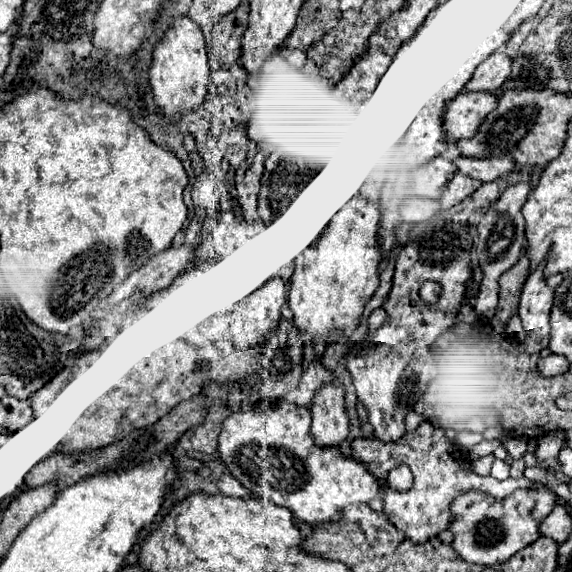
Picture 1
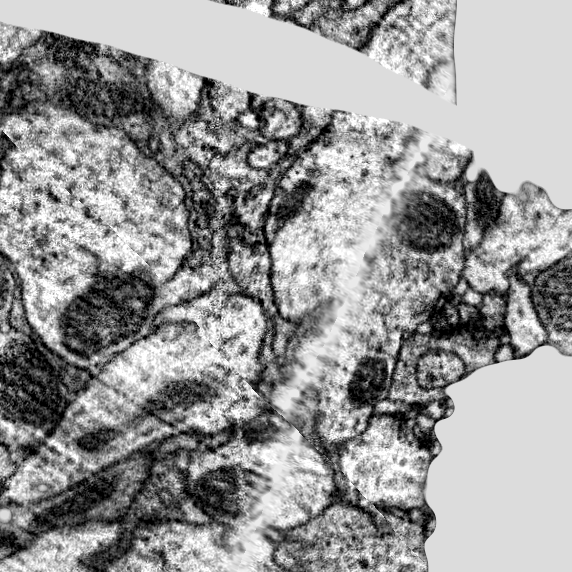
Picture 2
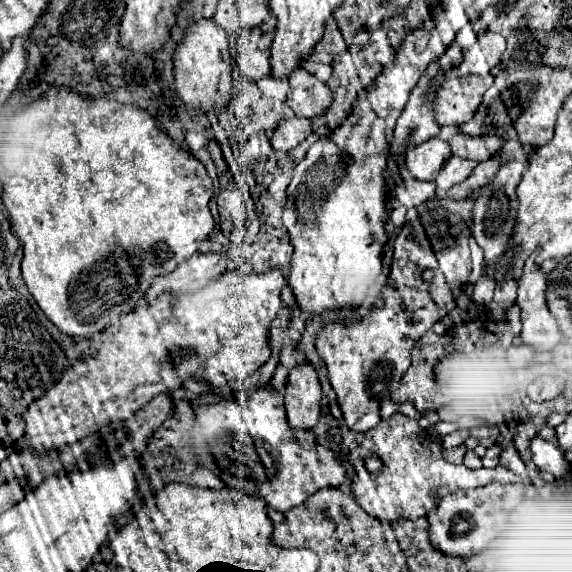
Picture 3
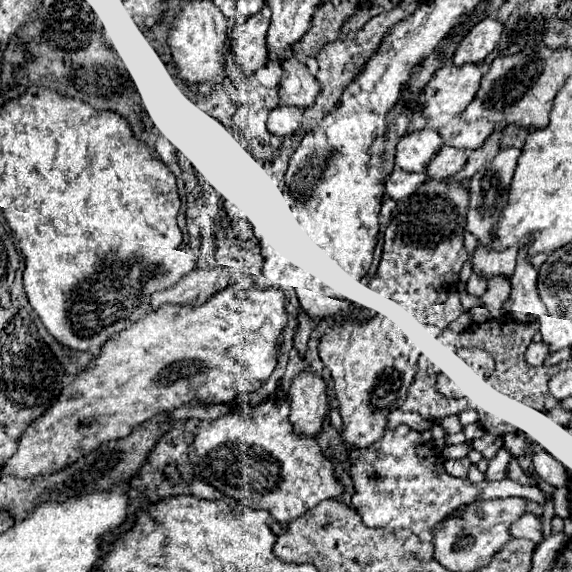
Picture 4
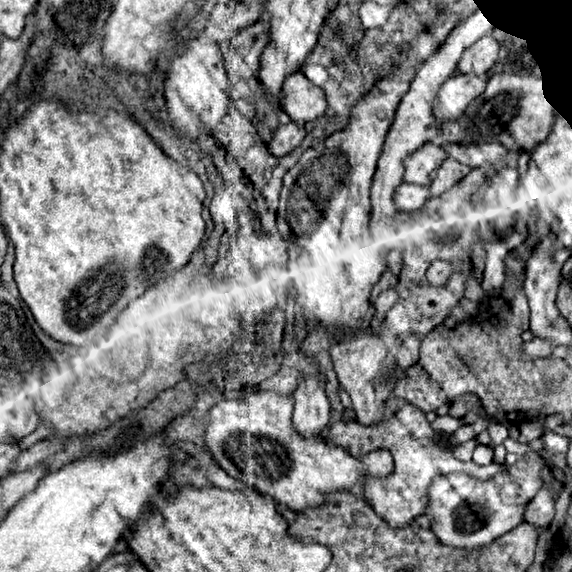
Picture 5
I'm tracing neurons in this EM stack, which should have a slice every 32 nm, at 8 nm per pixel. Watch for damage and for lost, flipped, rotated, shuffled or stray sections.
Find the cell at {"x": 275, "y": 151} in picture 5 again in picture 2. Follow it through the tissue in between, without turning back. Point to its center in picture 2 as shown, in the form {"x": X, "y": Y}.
{"x": 266, "y": 155}

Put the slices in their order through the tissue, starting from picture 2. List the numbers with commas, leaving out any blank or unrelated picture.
2, 4, 3, 1, 5

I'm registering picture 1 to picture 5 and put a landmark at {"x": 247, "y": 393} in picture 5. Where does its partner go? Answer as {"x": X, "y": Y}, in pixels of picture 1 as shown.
{"x": 265, "y": 407}

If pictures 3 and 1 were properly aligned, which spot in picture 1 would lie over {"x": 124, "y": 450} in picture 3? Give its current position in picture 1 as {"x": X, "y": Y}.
{"x": 147, "y": 457}

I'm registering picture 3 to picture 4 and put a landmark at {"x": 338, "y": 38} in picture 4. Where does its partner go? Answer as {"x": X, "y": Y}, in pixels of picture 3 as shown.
{"x": 349, "y": 44}

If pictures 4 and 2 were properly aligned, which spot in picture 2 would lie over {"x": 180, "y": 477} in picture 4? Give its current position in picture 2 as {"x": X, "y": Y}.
{"x": 176, "y": 504}

